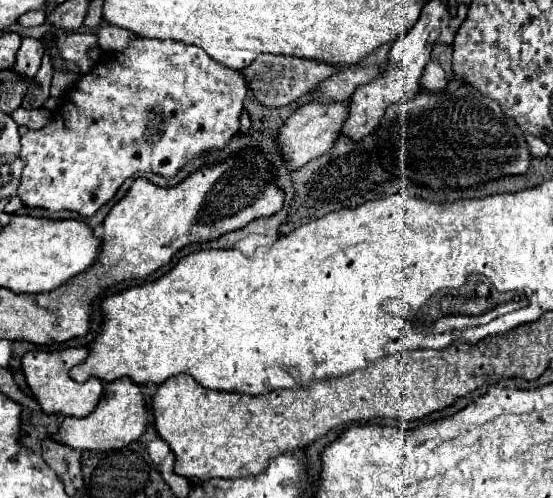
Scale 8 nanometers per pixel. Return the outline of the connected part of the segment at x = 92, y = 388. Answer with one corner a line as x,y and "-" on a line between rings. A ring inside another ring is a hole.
64,348
64,350
52,350
52,352
28,352
22,358
22,368
26,374
26,382
40,402
42,410
46,414
66,414
74,418
86,418
96,410
104,396
104,382
76,382
70,378
70,368
76,364
82,364
88,358
88,348

